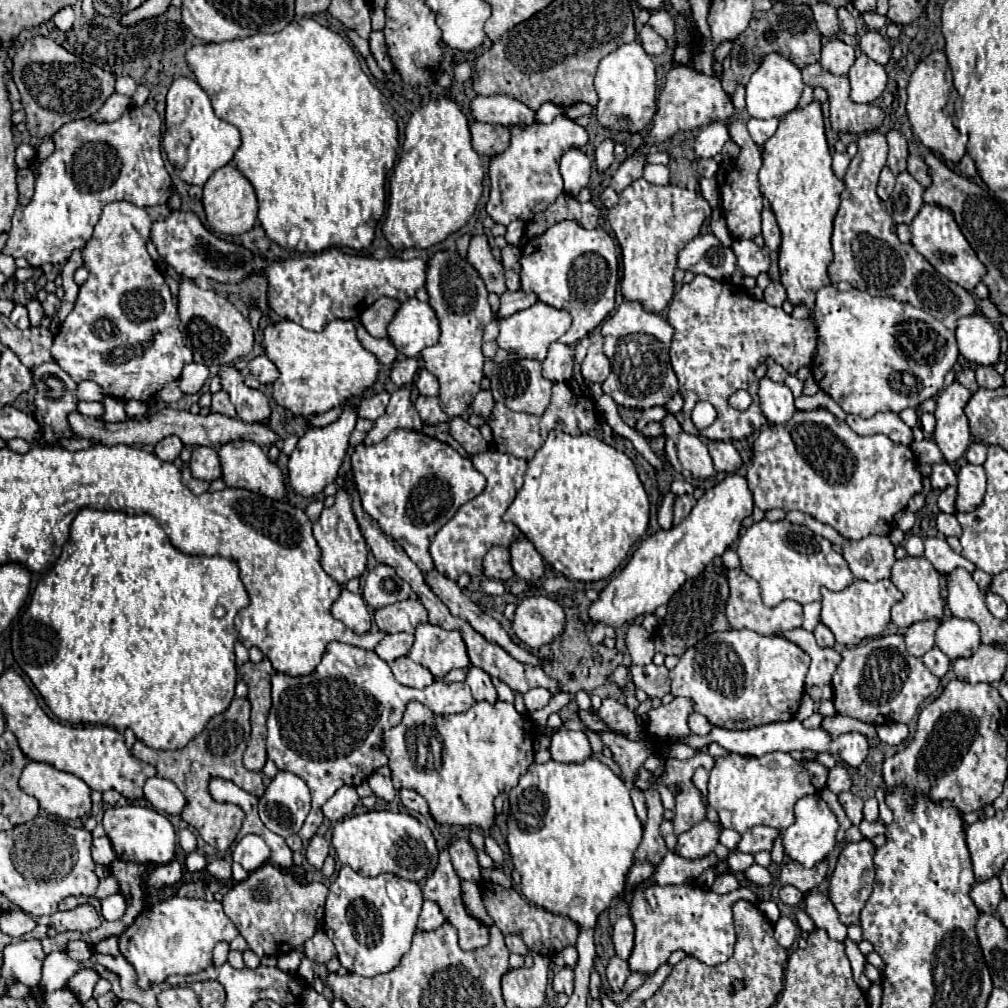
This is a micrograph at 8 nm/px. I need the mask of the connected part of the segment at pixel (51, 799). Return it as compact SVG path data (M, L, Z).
M31 761L23 769L19 785L23 791L27 791L29 795L39 799L41 809L45 809L47 813L59 815L61 819L67 819L67 821L69 819L85 819L91 813L91 789L89 789L89 785L71 773L55 769L53 765Z

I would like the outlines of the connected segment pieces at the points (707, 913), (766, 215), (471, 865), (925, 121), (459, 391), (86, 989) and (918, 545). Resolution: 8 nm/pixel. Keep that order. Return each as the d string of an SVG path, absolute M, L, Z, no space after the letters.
M697 883L681 885L637 885L631 893L629 913L635 925L635 947L629 957L631 971L655 973L673 951L685 951L705 965L725 963L733 955L735 929L731 907L735 901L747 900L754 905L758 898L751 889L739 887L727 897L711 893Z
M771 209L763 211L763 239L771 251L777 251L781 247L781 229L779 229Z
M457 839L449 845L449 855L451 863L461 879L471 879L471 881L481 881L479 875L479 863L473 845L467 839Z
M933 51L917 65L917 69L913 71L913 75L909 79L907 93L909 93L907 115L911 121L913 133L919 137L923 147L941 155L947 161L959 163L961 157L965 155L967 137L961 135L953 125L953 103L959 95L953 87L951 69L949 69L949 63L947 63L947 57L943 51Z
M435 253L429 259L427 271L427 293L429 305L435 309L441 323L439 343L421 351L421 359L425 369L433 373L439 381L439 405L449 415L449 421L455 417L463 417L471 407L477 391L481 389L483 379L483 353L481 353L481 337L483 329L489 321L493 321L491 305L487 303L487 289L475 269L461 259L457 253Z
M79 971L79 975L73 975L67 983L67 987L71 991L75 991L75 995L79 997L81 1003L89 1001L93 997L93 987L97 983L99 975L95 975L95 971Z
M909 535L909 537L905 539L903 547L907 549L907 555L913 555L913 557L923 555L923 539L917 537L917 535Z

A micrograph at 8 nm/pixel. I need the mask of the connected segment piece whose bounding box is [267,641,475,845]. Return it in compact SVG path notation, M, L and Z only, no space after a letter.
M331 641L327 645L327 651L317 665L317 669L311 675L301 675L301 677L291 677L285 673L275 673L273 675L273 707L267 717L267 757L285 771L291 771L305 779L305 783L311 789L311 799L313 807L305 819L305 825L299 831L299 837L303 839L303 845L311 839L311 835L317 831L317 827L323 821L321 805L343 785L361 785L367 781L373 771L379 767L387 765L387 757L381 751L381 733L393 725L397 725L403 717L403 707L407 701L415 699L427 705L435 715L455 715L467 711L475 701L471 697L469 687L461 683L441 683L433 681L425 689L411 689L395 681L389 665L369 649L353 647L341 641Z

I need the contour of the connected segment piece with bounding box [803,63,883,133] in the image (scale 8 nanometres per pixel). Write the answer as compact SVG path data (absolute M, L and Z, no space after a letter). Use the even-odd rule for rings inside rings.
M819 63L807 65L803 69L805 85L819 85L829 93L829 111L831 111L831 129L845 133L867 133L881 125L883 111L877 105L857 105L849 99L849 79L845 75L833 75L825 71Z

